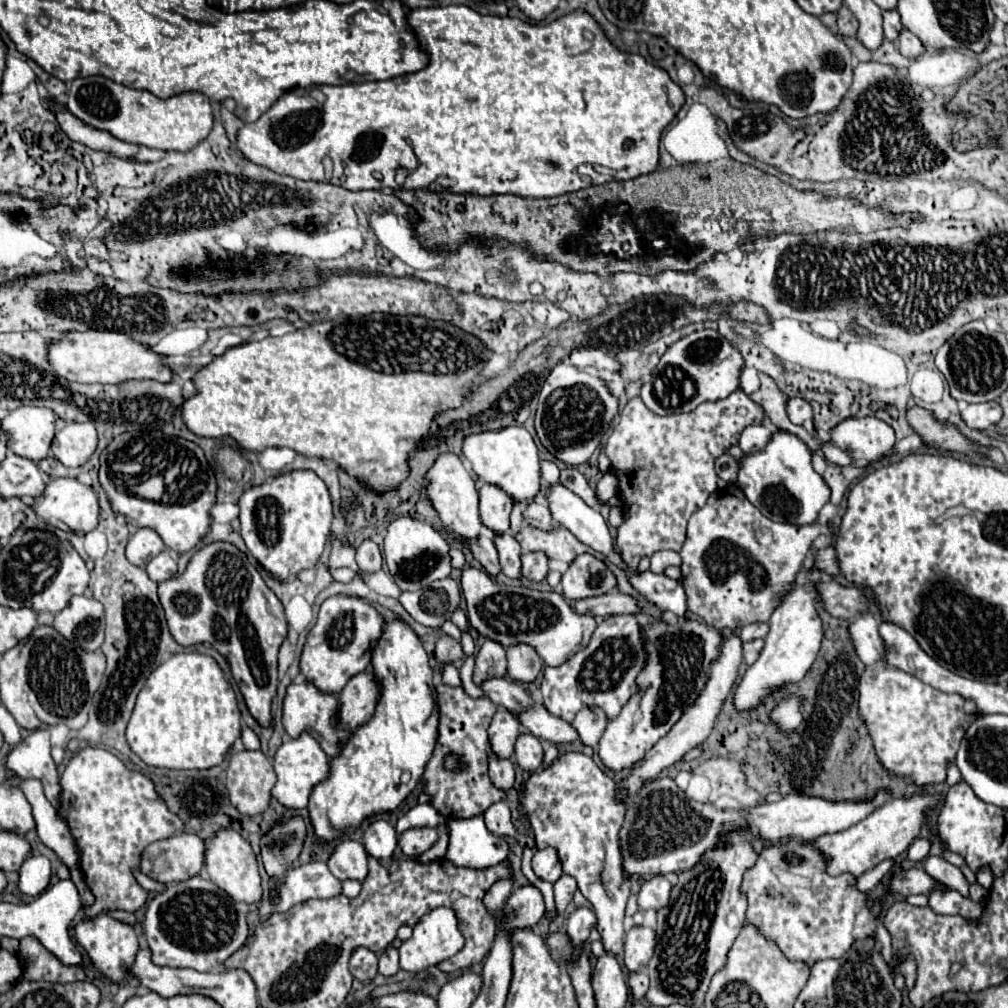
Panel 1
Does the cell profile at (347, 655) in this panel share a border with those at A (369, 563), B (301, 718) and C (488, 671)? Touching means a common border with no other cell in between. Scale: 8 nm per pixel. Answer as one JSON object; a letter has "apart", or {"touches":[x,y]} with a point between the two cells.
{"A":"apart","B":{"touches":[318,687]},"C":"apart"}

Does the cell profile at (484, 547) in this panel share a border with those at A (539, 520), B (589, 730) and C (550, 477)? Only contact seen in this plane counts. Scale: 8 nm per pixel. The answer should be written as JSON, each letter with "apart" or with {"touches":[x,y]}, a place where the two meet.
{"A":"apart","B":"apart","C":"apart"}

